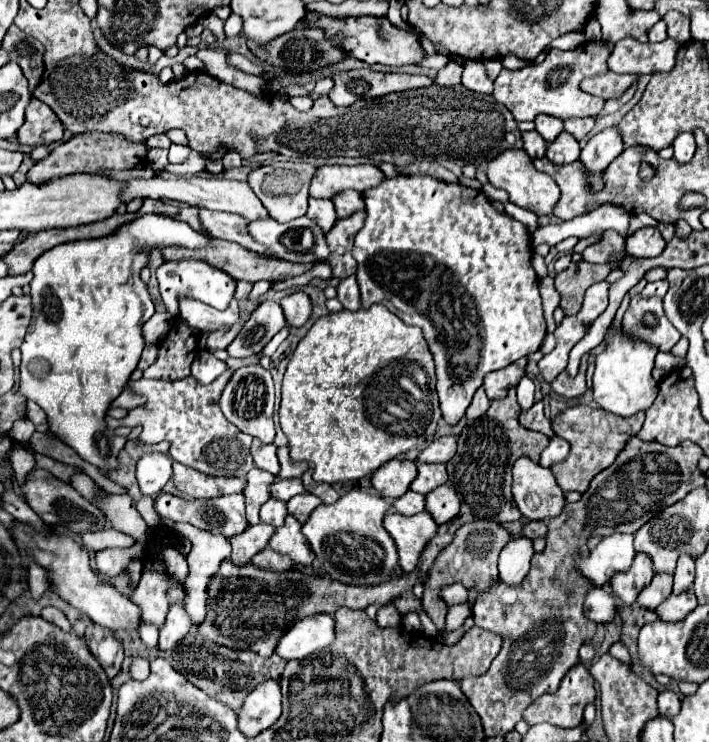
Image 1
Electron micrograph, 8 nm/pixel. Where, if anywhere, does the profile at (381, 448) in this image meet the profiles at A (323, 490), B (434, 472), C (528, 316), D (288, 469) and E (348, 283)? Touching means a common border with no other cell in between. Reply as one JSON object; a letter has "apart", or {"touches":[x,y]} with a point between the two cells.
{"A":{"touches":[314,480]},"B":"apart","C":{"touches":[424,339]},"D":{"touches":[295,459]},"E":{"touches":[352,310]}}

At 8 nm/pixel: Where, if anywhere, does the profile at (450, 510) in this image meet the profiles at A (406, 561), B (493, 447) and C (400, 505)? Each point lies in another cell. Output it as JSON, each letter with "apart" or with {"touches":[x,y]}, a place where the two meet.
{"A":{"touches":[432,517]},"B":{"touches":[459,506]},"C":{"touches":[424,502]}}

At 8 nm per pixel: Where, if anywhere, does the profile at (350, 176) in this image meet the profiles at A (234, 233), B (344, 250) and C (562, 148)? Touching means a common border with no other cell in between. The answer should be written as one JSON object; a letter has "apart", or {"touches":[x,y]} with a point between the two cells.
{"A":"apart","B":"apart","C":"apart"}

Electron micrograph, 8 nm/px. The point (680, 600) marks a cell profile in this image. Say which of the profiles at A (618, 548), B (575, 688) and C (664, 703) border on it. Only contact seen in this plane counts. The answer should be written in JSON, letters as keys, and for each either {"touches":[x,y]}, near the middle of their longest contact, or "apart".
{"A":"apart","B":"apart","C":"apart"}

